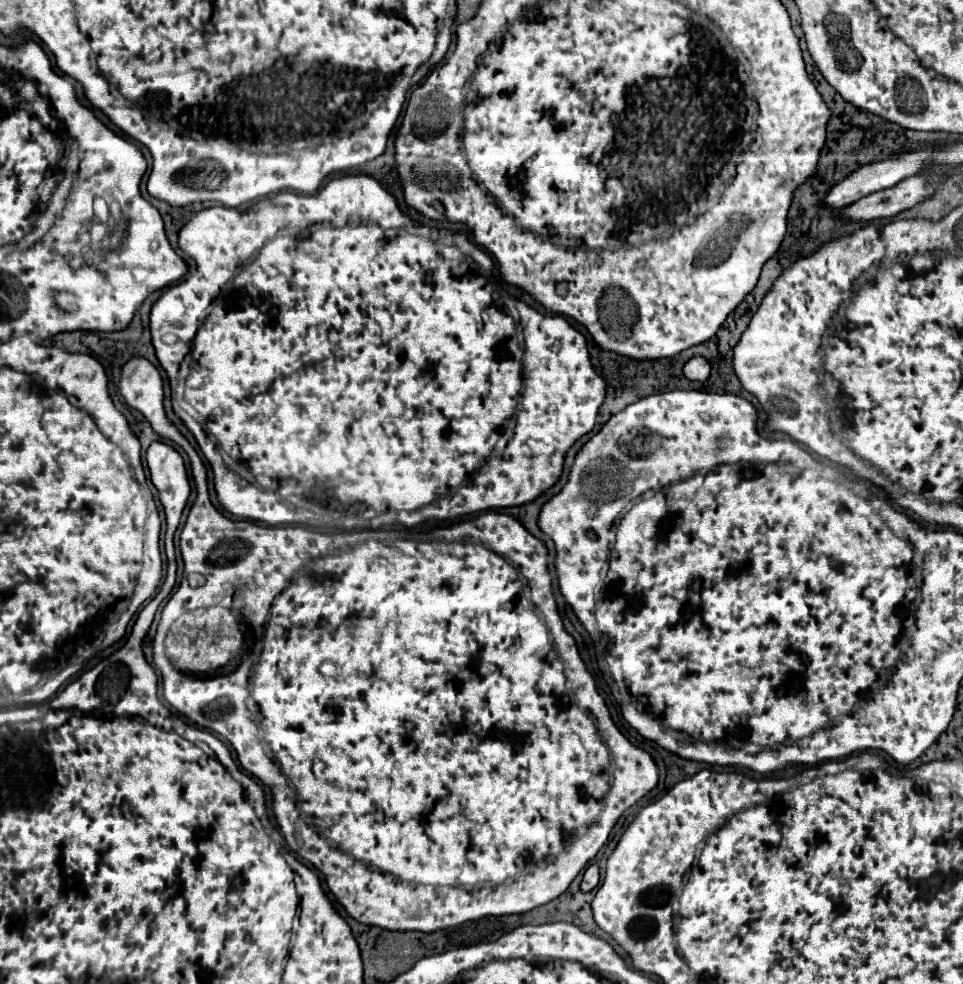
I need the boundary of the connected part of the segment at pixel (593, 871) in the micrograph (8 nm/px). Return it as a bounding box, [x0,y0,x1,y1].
[580,864,600,892]

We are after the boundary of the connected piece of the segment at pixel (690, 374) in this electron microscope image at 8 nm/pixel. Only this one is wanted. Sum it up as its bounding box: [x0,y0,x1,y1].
[684,356,710,382]

